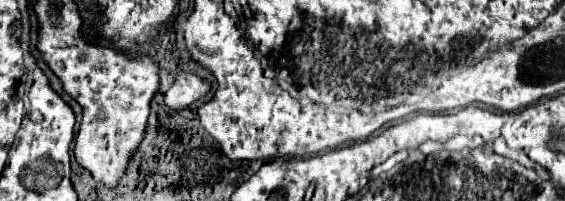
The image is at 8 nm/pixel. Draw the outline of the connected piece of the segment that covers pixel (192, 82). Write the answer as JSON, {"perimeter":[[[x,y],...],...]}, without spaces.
{"perimeter":[[[182,73],[176,77],[174,85],[166,93],[166,105],[172,109],[184,109],[198,97],[202,97],[210,89],[210,83],[192,75],[192,73]]]}

